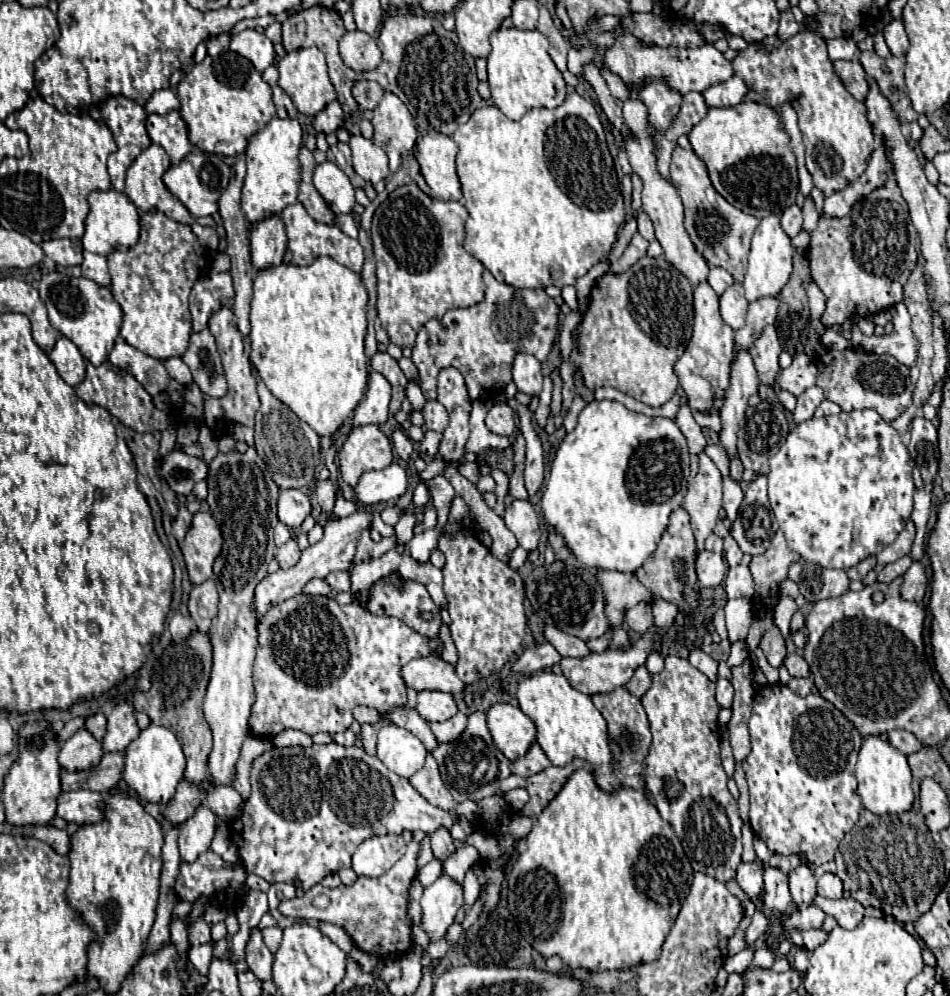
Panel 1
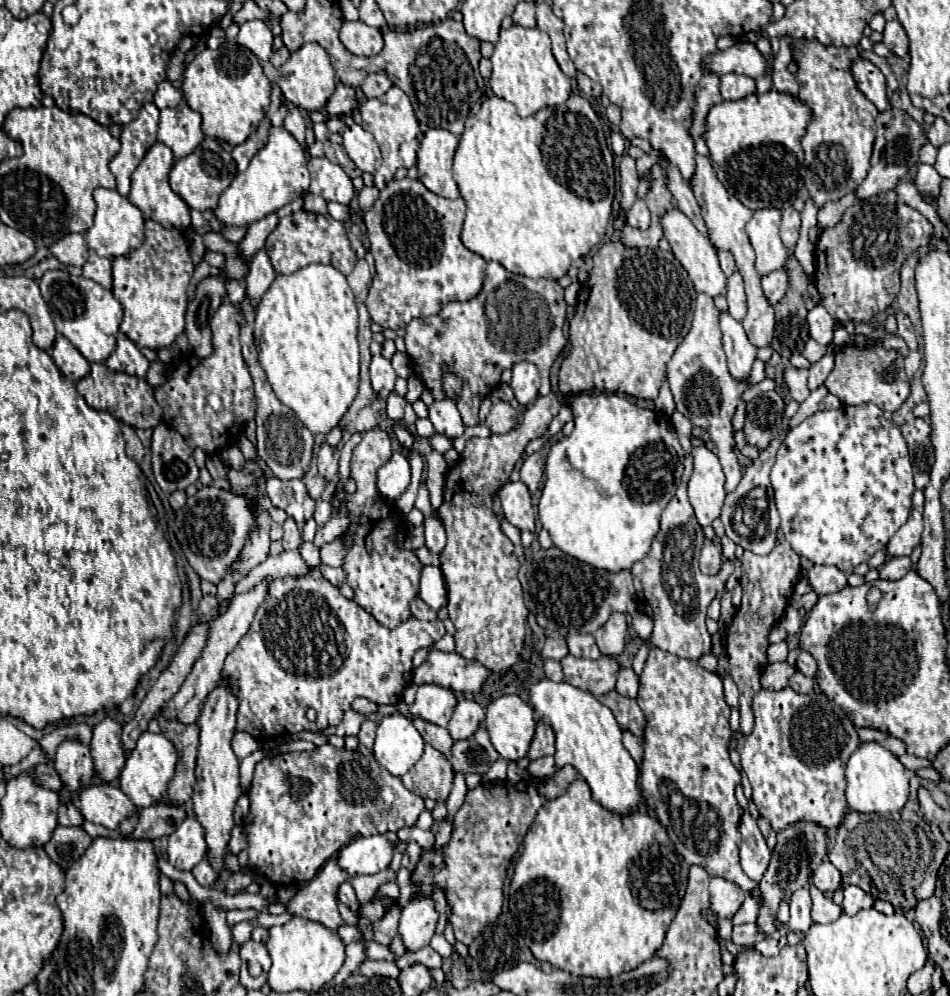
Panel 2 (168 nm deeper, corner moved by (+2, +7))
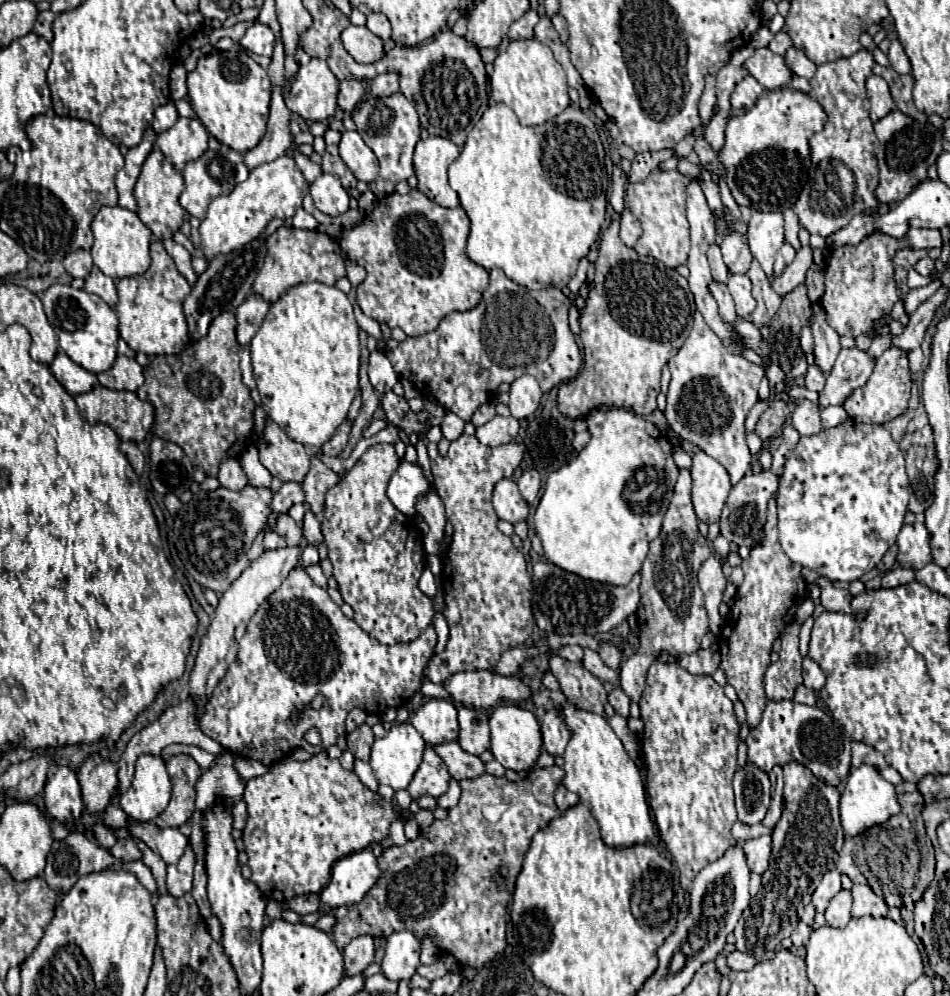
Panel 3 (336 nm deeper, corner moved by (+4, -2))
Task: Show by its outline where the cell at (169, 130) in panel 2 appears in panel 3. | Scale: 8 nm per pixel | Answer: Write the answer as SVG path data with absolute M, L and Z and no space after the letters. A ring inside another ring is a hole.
M178 118L170 130L158 134L156 148L182 172L186 162L196 160L208 150L208 132L198 118Z

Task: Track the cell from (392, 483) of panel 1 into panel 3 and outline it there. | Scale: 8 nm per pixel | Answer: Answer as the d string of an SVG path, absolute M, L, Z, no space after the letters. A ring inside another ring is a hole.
M400 462L398 470L392 474L388 482L386 496L402 514L412 516L418 494L422 496L426 492L428 492L428 480L424 478L422 468L416 464Z

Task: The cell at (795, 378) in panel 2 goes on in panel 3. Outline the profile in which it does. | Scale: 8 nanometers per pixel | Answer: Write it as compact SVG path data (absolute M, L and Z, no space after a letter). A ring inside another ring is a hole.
M802 398L794 412L792 412L792 424L794 428L798 430L800 436L810 436L814 432L820 432L822 426L820 426L820 410L806 398Z

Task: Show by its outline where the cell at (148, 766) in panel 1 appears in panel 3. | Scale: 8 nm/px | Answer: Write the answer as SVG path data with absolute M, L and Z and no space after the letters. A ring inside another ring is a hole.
M140 754L132 786L120 796L120 806L124 812L130 812L132 820L152 820L168 806L170 790L164 758Z

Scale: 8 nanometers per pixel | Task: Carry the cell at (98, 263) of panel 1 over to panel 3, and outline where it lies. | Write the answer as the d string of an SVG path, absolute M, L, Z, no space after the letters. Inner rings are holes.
M92 268L92 272L86 276L86 286L84 286L86 292L92 292L96 296L100 296L110 308L116 306L118 302L118 296L116 296L116 284L110 276L106 276L100 268Z

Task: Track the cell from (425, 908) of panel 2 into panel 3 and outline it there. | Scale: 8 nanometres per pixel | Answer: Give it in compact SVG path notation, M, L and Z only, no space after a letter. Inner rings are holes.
M394 932L386 940L386 954L382 960L382 972L390 980L408 980L414 976L416 968L420 966L420 938L410 932Z

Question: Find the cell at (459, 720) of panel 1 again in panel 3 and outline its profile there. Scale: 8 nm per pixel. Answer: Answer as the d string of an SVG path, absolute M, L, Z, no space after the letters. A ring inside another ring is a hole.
M460 708L458 710L458 744L468 754L482 754L490 748L490 730L488 730L488 716L474 708Z

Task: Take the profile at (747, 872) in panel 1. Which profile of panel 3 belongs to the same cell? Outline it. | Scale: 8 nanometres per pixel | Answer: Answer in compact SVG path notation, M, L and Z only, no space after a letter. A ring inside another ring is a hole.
M760 836L760 838L752 838L746 840L742 844L744 856L746 856L746 864L750 868L750 872L754 874L762 874L768 868L768 860L770 860L770 836Z

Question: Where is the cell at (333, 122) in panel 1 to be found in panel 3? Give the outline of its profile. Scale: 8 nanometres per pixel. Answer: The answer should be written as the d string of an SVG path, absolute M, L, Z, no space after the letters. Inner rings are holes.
M342 80L340 82L340 92L338 92L338 106L344 112L352 112L356 104L362 100L364 88L362 82L358 80Z

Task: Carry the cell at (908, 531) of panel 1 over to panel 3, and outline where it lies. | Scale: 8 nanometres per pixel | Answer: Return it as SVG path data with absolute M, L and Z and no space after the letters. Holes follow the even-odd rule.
M922 522L902 526L898 540L896 540L896 544L898 544L898 564L902 568L918 570L924 564L932 562L928 542L930 542L930 536L928 536L926 526Z

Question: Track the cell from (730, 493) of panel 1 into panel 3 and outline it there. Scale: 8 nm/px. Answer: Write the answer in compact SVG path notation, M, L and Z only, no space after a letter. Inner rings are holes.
M694 314L694 326L690 336L678 354L668 362L672 372L668 388L666 420L676 434L692 444L700 446L708 456L716 458L730 474L732 486L738 484L744 472L750 468L750 450L746 446L744 418L758 402L758 386L764 376L764 368L748 362L742 356L730 356L710 326L702 320L702 314Z

